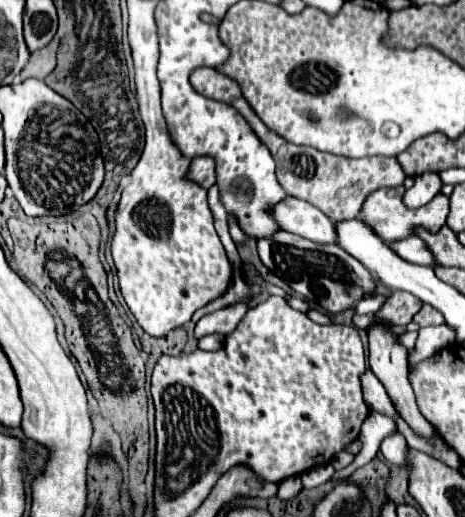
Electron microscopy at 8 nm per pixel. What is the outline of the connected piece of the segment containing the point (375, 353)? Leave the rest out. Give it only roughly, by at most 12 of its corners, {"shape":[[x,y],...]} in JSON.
{"shape":[[380,324],[368,364],[410,428],[432,438],[408,380],[408,350]]}

